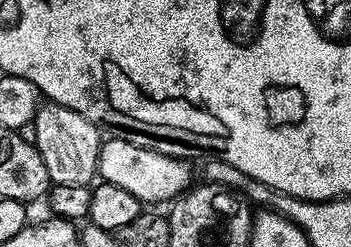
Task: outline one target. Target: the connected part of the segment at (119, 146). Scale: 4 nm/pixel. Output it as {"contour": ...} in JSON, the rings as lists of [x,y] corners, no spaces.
{"contour":[[[117,137],[105,140],[100,147],[100,168],[98,177],[101,182],[109,181],[125,191],[130,191],[141,203],[148,201],[171,202],[193,184],[192,169],[187,160],[170,155],[162,155],[158,151],[150,151],[146,147],[138,147],[134,143],[126,143]]]}

